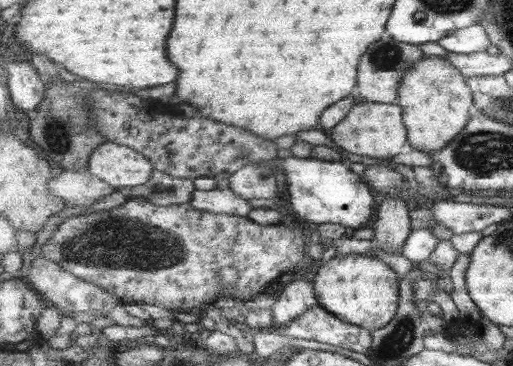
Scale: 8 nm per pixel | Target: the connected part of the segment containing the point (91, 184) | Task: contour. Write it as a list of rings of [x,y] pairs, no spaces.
[[[89,169],[79,173],[62,170],[49,180],[49,187],[56,197],[65,201],[69,207],[82,207],[95,204],[117,189],[93,175]]]

